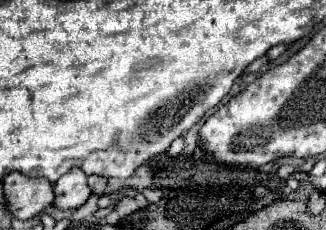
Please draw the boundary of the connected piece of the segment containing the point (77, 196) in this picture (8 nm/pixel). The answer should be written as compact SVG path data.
M72 168L72 172L66 172L56 182L54 190L56 190L54 204L64 210L80 208L90 196L90 186L86 182L86 174L80 168Z

